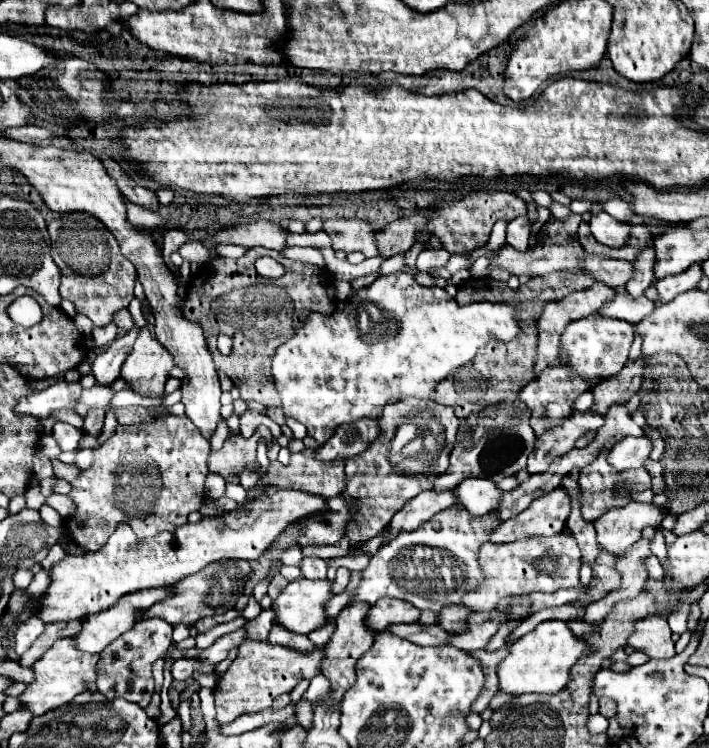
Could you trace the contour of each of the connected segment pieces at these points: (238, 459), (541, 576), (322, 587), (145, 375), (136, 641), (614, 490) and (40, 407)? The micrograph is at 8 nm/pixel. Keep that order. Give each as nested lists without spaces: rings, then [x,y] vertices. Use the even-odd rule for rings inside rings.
[[[253,435],[251,439],[243,437],[229,437],[223,445],[223,449],[209,457],[209,469],[213,473],[219,473],[227,483],[239,481],[243,469],[255,471],[255,449],[257,449],[259,435]]]
[[[565,531],[553,537],[533,537],[533,539],[519,539],[513,543],[485,543],[481,545],[479,561],[481,569],[485,571],[485,583],[475,593],[469,593],[461,599],[473,611],[493,611],[497,601],[511,595],[523,593],[553,593],[557,589],[571,589],[579,585],[579,567],[581,567],[581,553],[571,535]]]
[[[299,579],[289,583],[273,601],[275,621],[293,633],[311,633],[329,623],[325,605],[333,597],[333,581]]]
[[[143,327],[121,367],[121,377],[129,381],[141,397],[161,397],[163,385],[173,367],[173,355],[157,341],[155,335],[151,335],[147,327]]]
[[[161,617],[137,621],[137,625],[133,625],[133,629],[129,629],[121,637],[117,637],[111,645],[107,645],[101,651],[97,689],[105,697],[123,697],[123,699],[133,701],[141,707],[147,707],[151,701],[151,695],[153,695],[151,667],[173,643],[171,633],[173,633],[173,627]]]
[[[603,451],[593,463],[587,465],[587,473],[579,475],[579,487],[581,487],[581,513],[587,521],[595,521],[605,511],[609,511],[613,507],[627,505],[631,501],[631,495],[641,493],[645,489],[651,489],[651,475],[645,471],[645,467],[629,469],[629,471],[621,471],[621,473],[615,471],[607,463],[607,451]]]
[[[59,381],[43,391],[33,391],[31,395],[25,395],[19,405],[15,407],[17,413],[29,413],[37,419],[47,419],[51,411],[57,409],[73,409],[77,405],[77,397],[81,395],[83,387],[79,381],[65,383]]]

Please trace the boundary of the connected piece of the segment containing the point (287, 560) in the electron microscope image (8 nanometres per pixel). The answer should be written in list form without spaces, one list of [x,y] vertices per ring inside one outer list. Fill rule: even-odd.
[[[287,547],[283,551],[283,555],[281,555],[281,563],[283,565],[297,565],[299,567],[301,561],[303,561],[303,553],[301,553],[299,547]]]

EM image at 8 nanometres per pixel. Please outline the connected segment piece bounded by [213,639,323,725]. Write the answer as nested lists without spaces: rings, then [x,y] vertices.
[[[247,639],[245,645],[241,645],[235,661],[229,665],[223,677],[219,677],[213,689],[217,721],[225,725],[225,723],[235,721],[243,713],[269,709],[275,697],[289,693],[301,679],[311,679],[319,675],[321,659],[323,659],[323,647],[315,647],[313,651],[301,653],[291,647]]]

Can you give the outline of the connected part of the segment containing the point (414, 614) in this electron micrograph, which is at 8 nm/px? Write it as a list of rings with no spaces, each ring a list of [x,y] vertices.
[[[385,597],[369,609],[367,625],[371,625],[371,629],[375,631],[381,631],[381,629],[387,629],[389,625],[417,623],[420,613],[419,609],[407,601]]]

